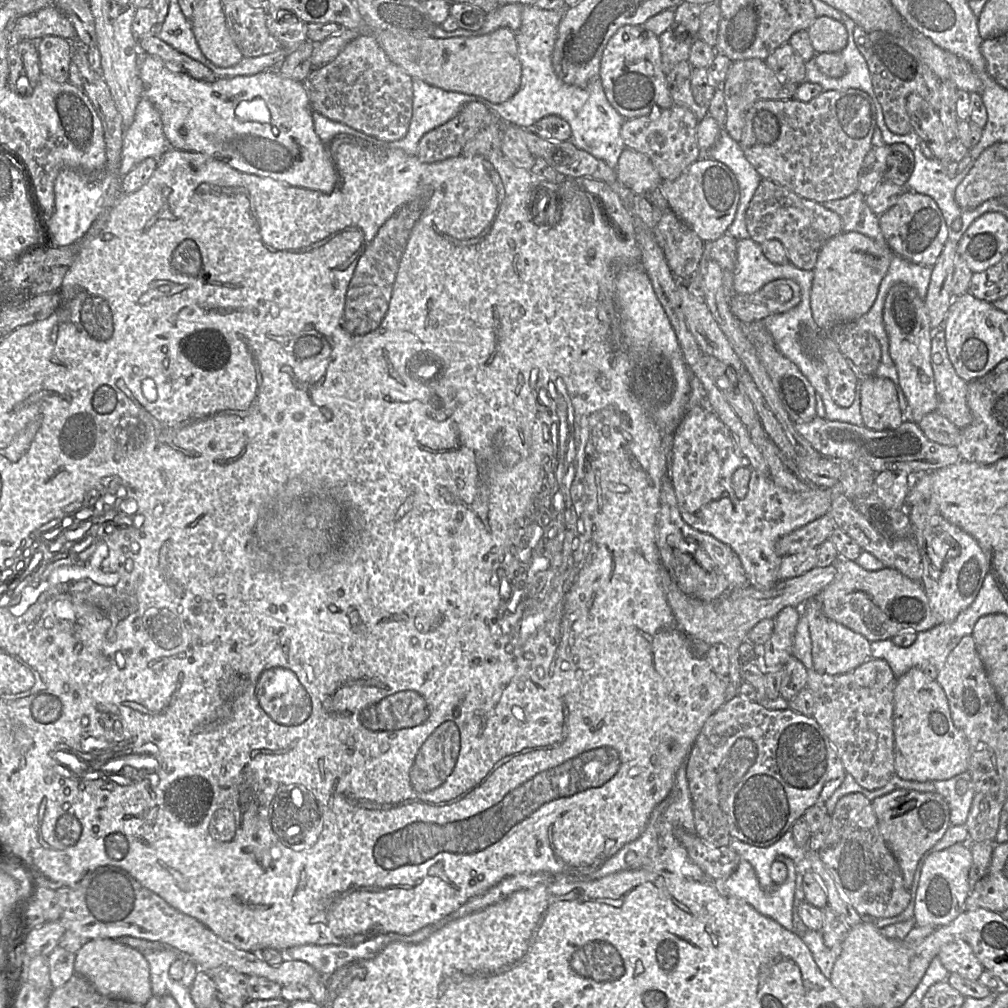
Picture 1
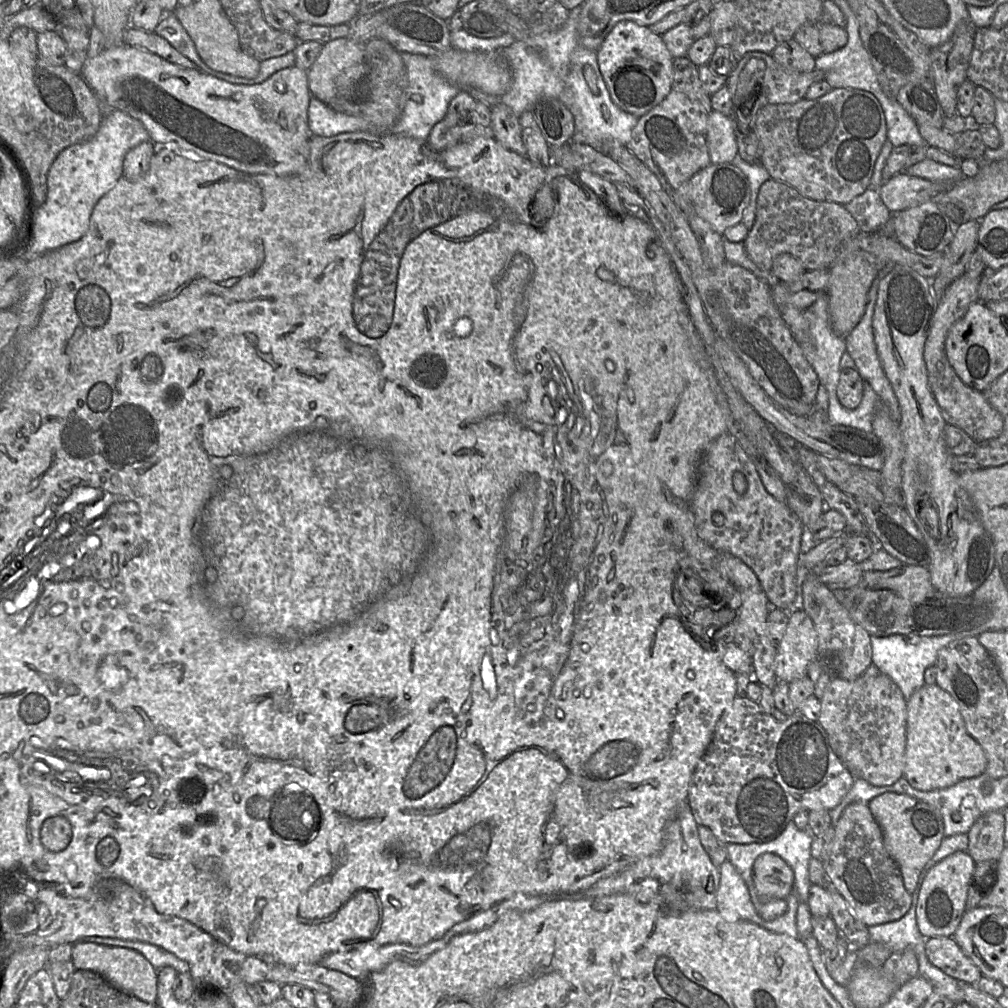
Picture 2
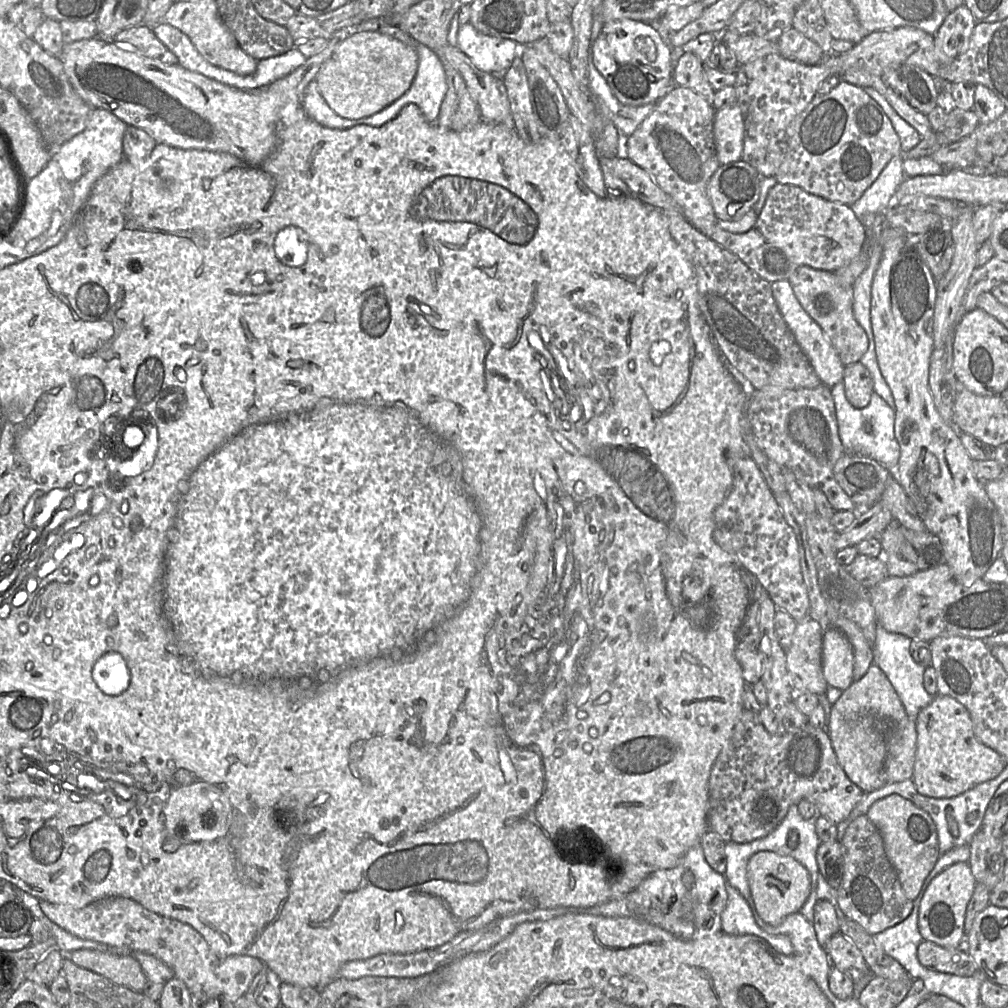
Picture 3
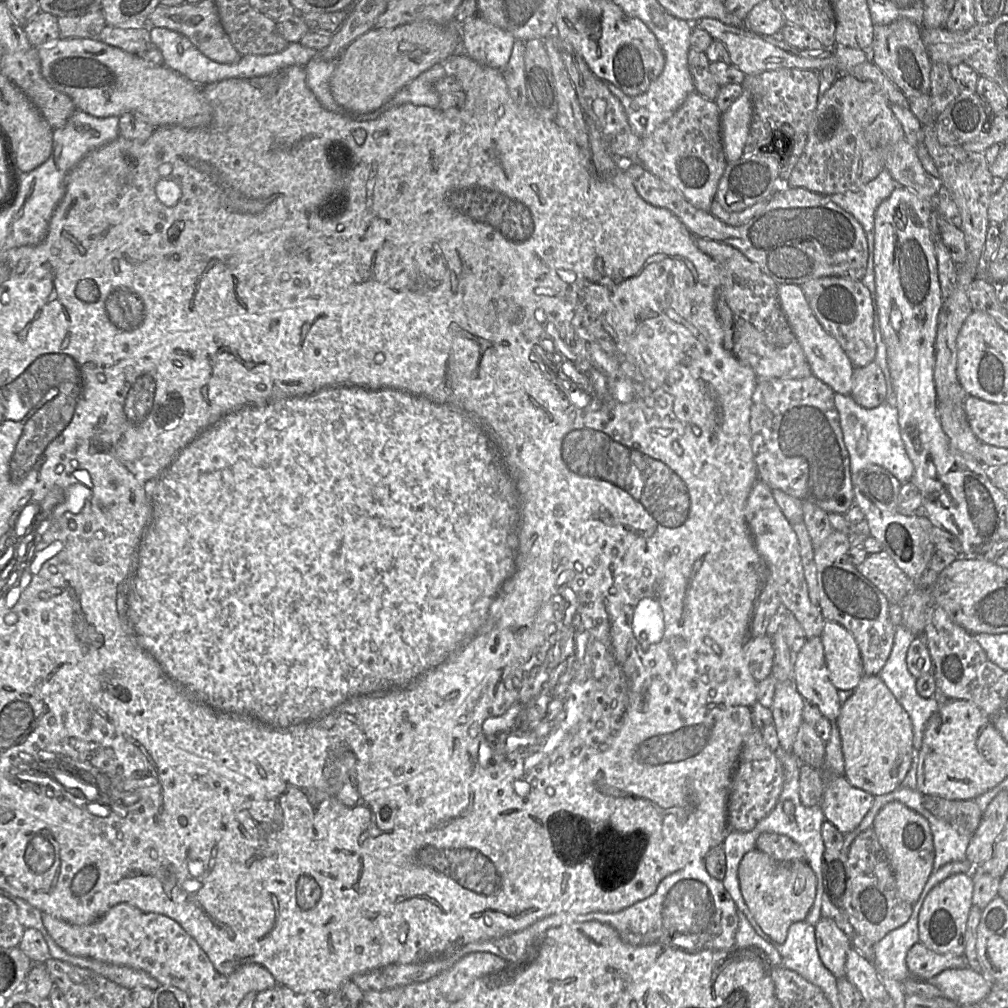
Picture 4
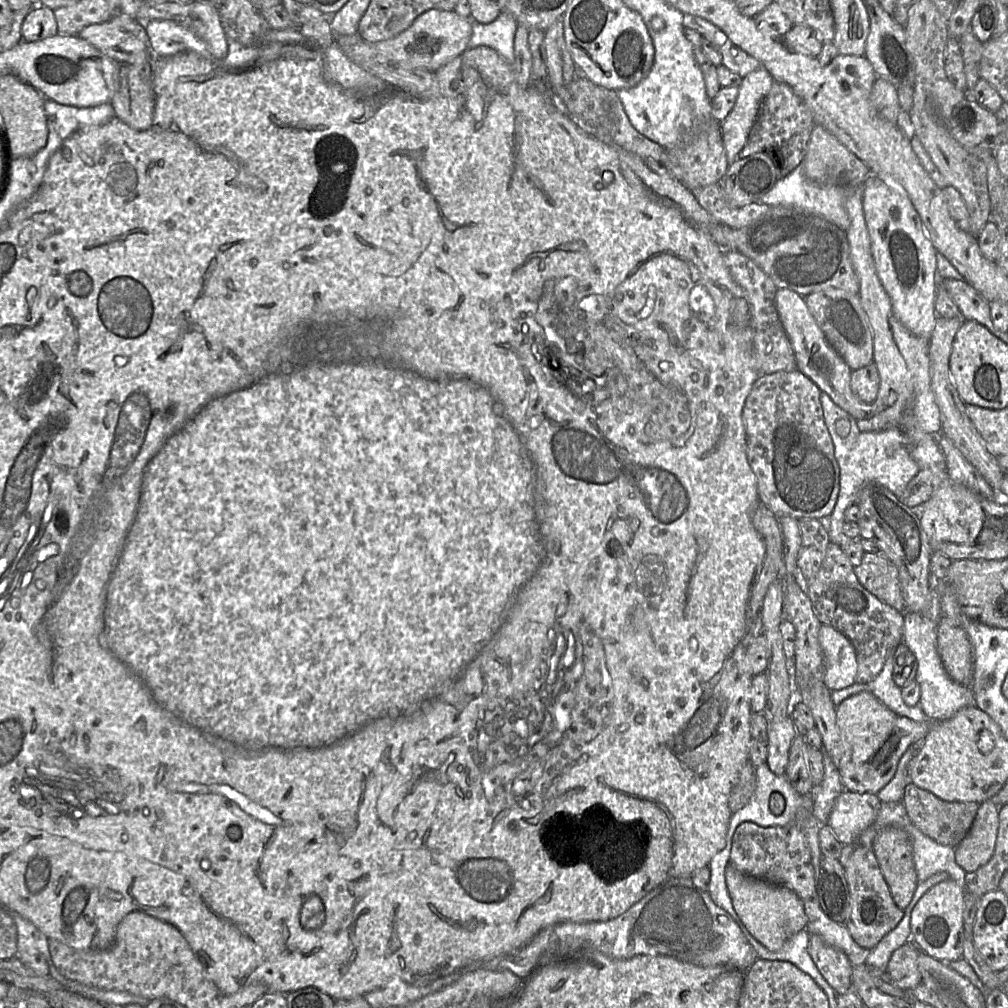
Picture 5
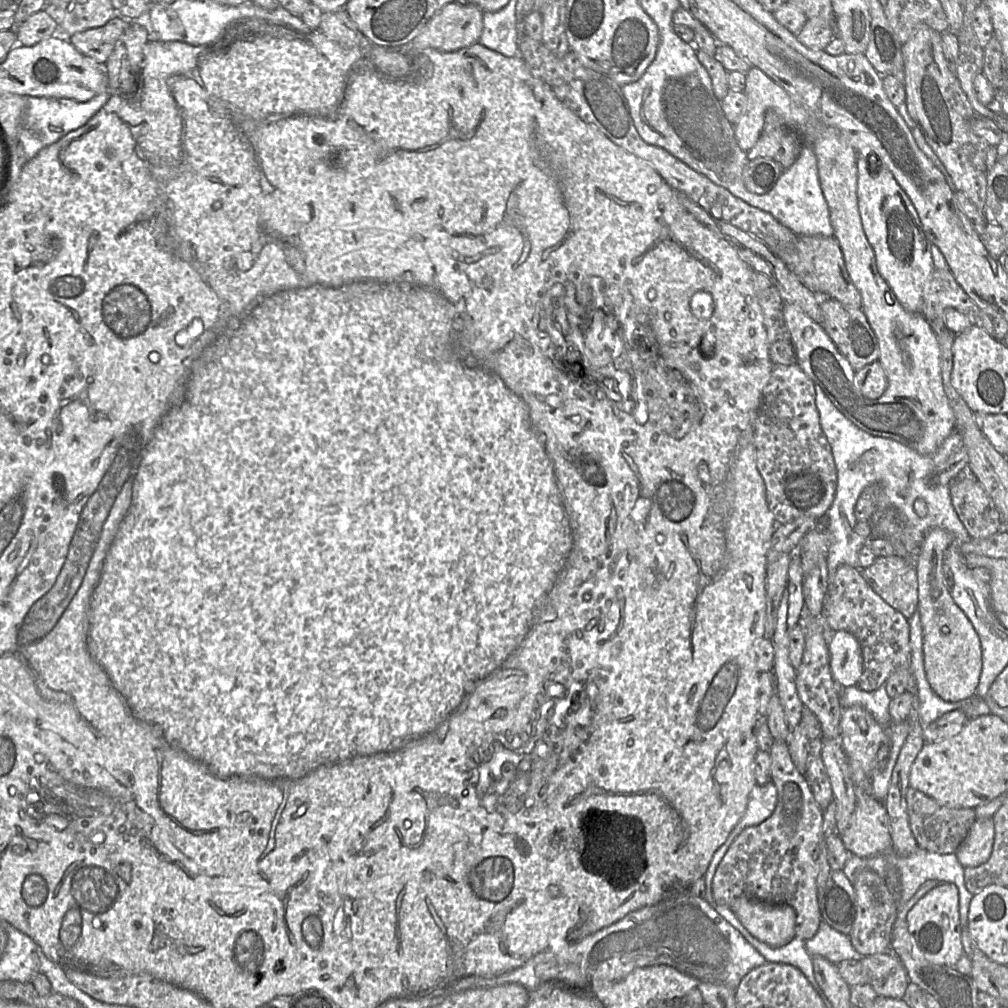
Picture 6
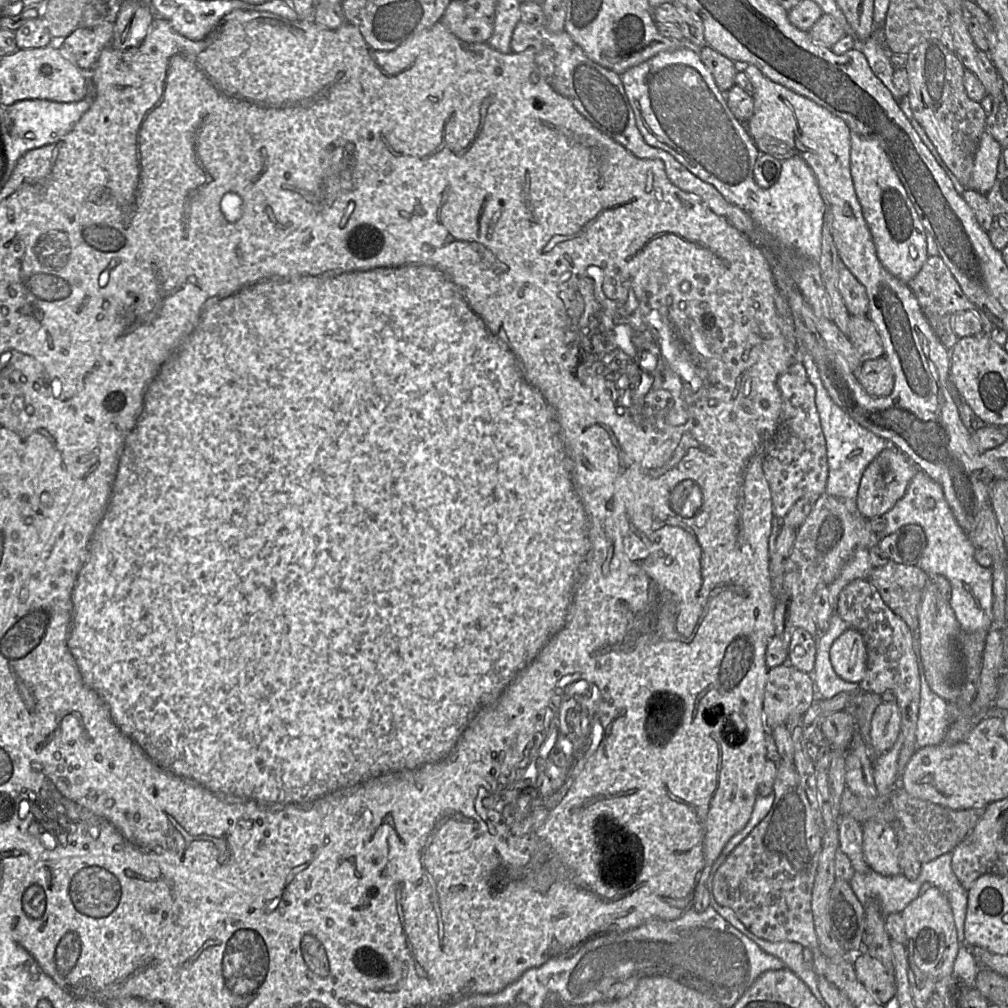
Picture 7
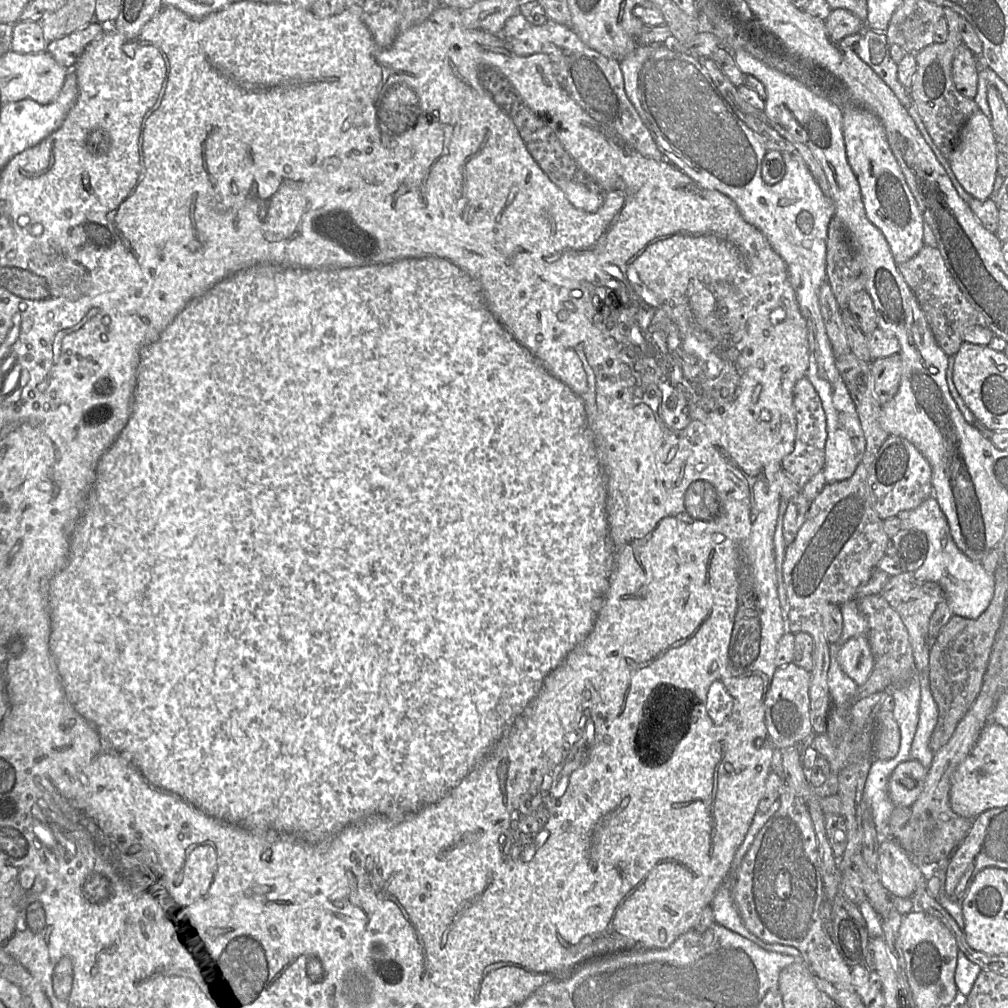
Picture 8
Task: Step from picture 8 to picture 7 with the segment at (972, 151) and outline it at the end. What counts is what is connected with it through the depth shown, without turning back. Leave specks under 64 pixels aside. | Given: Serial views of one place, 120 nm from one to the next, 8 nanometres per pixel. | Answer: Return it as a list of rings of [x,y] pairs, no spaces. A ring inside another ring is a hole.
[[[986,131],[983,132],[975,154],[969,188],[987,194],[995,183],[1001,145]]]

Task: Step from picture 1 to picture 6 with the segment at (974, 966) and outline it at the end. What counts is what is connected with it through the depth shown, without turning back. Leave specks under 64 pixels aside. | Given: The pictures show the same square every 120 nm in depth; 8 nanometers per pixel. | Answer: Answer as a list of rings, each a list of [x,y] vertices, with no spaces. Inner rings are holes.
[[[892,950],[865,956],[861,963],[868,975],[868,985],[877,995],[894,999],[904,997],[910,980],[904,965]]]

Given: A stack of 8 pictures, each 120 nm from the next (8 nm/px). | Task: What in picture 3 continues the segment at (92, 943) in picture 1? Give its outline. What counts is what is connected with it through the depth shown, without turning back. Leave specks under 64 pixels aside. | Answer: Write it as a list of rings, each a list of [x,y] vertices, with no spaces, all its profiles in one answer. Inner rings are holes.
[[[78,949],[69,957],[76,965],[103,975],[112,982],[143,993],[148,983],[140,963],[130,955],[114,955],[92,949]]]

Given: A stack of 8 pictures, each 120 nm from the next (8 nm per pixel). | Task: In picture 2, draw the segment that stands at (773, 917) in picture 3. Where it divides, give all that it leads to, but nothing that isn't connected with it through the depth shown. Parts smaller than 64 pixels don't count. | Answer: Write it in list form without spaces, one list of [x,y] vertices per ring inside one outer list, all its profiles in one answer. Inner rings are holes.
[[[764,853],[754,862],[753,881],[760,899],[785,900],[794,887],[795,876],[782,858]]]

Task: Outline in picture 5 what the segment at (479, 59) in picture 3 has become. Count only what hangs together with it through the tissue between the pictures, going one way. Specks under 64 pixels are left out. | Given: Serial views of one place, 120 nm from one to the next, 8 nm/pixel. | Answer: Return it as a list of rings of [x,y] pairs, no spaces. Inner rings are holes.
[[[501,12],[497,19],[489,24],[473,20],[468,48],[490,47],[512,65],[515,62],[514,38],[517,25],[515,18],[508,12]]]

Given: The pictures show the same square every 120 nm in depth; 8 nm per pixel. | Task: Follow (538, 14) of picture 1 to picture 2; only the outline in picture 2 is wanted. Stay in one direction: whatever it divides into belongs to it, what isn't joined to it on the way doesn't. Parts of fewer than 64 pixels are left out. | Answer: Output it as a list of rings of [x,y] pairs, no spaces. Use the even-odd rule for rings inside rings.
[[[582,5],[570,10],[564,25],[555,31],[544,27],[538,16],[537,20],[529,23],[534,33],[534,46],[515,40],[512,45],[502,49],[503,57],[512,72],[512,84],[500,97],[500,101],[489,101],[486,106],[491,108],[502,102],[519,117],[526,110],[533,111],[534,105],[541,98],[556,98],[572,113],[577,139],[607,155],[613,142],[623,145],[629,142],[639,117],[623,111],[613,103],[598,66],[596,51],[580,43],[577,27],[581,10]],[[585,66],[592,68],[596,75],[598,94],[591,92],[585,80]]]

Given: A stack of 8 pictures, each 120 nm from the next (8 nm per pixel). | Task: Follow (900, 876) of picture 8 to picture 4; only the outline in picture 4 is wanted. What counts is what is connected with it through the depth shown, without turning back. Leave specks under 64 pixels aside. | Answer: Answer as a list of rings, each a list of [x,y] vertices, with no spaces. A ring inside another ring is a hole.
[[[839,775],[824,779],[819,806],[825,820],[845,835],[856,829],[873,799],[873,795],[852,786],[844,775]]]

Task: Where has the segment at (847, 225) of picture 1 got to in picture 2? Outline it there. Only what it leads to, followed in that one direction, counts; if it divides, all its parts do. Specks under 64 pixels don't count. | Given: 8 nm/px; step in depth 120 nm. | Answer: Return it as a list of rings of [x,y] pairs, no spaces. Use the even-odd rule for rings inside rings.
[[[868,188],[850,202],[844,204],[858,224],[860,233],[876,233],[890,218],[892,213],[881,200],[878,189]]]

